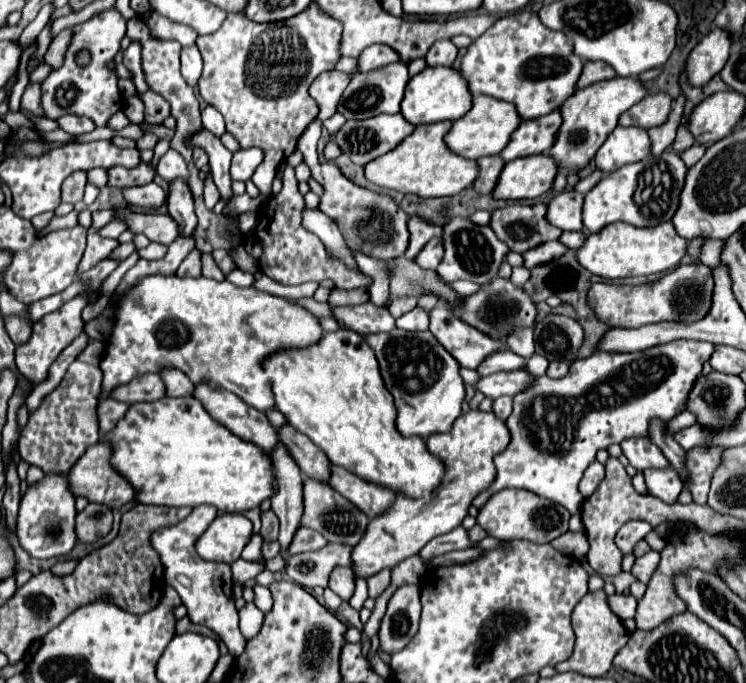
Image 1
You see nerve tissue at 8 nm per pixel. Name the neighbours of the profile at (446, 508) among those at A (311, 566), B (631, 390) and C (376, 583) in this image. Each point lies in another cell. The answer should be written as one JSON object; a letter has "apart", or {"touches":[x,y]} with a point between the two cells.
{"A":{"touches":[350,557]},"B":{"touches":[494,463]},"C":{"touches":[379,571]}}

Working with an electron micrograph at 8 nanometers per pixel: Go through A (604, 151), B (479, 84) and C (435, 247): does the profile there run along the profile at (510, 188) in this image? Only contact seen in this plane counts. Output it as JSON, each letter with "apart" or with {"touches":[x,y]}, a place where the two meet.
{"A":"apart","B":"apart","C":"apart"}

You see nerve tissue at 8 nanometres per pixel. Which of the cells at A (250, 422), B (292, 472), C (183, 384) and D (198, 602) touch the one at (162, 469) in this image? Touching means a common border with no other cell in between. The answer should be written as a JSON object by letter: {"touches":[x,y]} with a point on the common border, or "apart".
{"A":{"touches":[228,427]},"B":{"touches":[272,467]},"C":{"touches":[178,396]},"D":{"touches":[207,504]}}

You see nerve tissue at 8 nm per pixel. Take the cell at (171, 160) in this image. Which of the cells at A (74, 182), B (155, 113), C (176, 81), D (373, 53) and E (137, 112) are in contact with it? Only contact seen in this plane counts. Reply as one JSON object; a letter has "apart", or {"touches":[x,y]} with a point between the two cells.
{"A":"apart","B":"apart","C":{"touches":[179,153]},"D":"apart","E":"apart"}

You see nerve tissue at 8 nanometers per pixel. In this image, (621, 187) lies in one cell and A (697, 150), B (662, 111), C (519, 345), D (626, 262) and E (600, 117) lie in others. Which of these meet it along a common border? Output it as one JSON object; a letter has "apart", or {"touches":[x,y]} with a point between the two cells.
{"A":{"touches":[683,162]},"B":"apart","C":"apart","D":{"touches":[630,224]},"E":"apart"}

